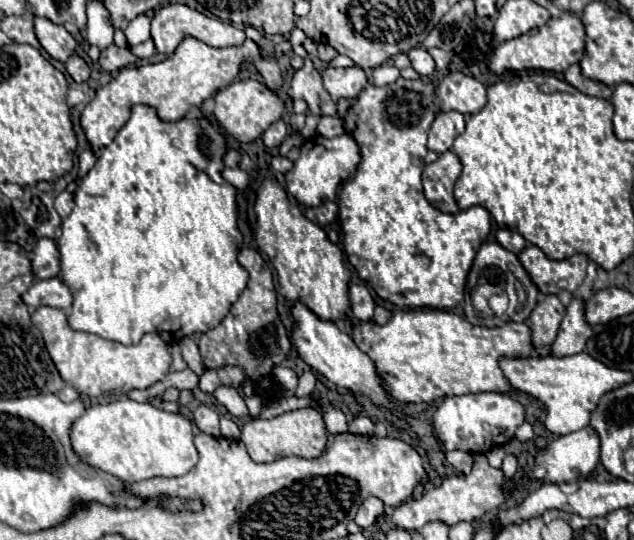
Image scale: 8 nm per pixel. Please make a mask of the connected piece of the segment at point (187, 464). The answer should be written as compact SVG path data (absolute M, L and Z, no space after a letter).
M130 398L90 406L70 430L76 456L92 468L116 476L124 484L158 476L176 478L190 472L198 462L198 452L192 444L192 438L192 424L182 414L172 414Z

